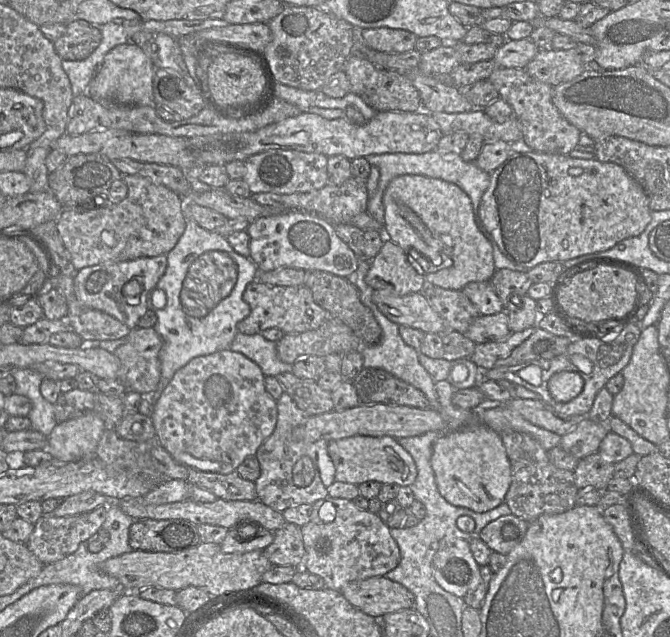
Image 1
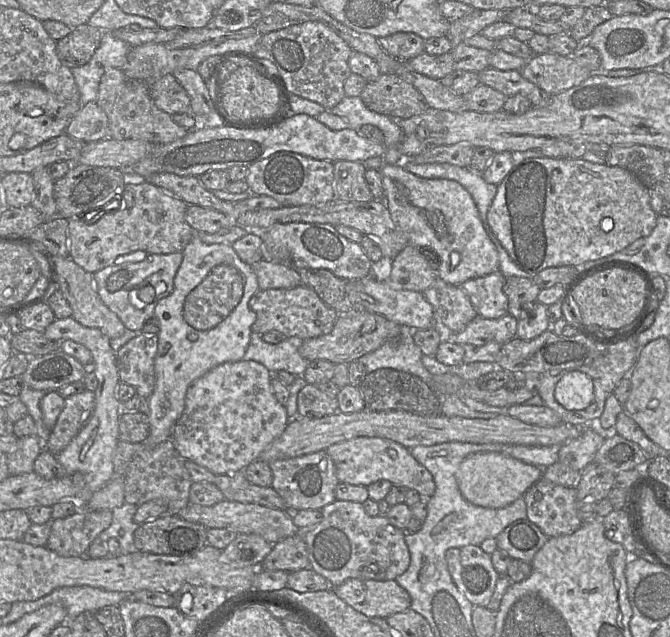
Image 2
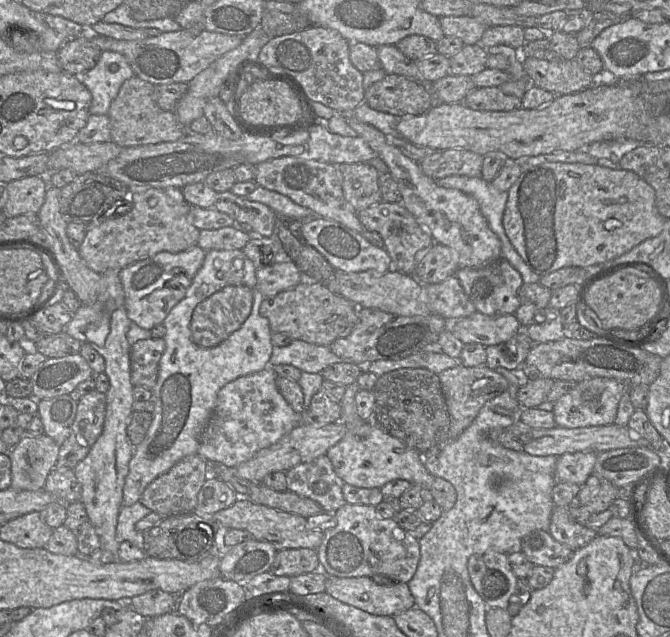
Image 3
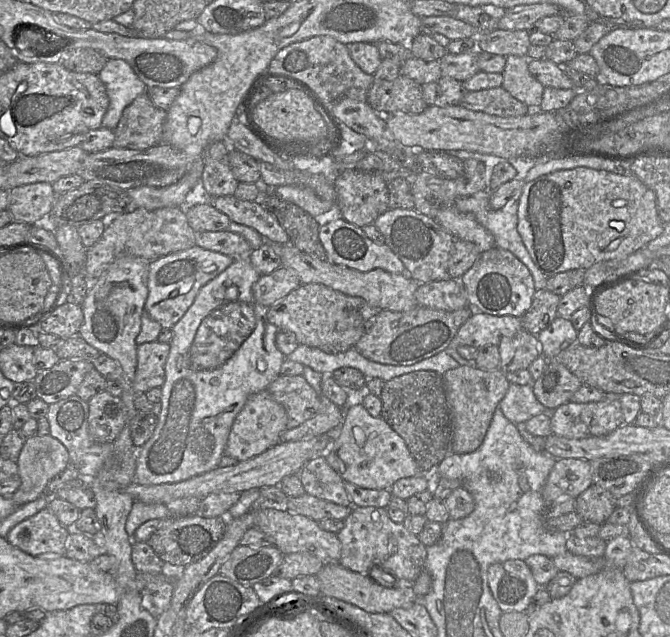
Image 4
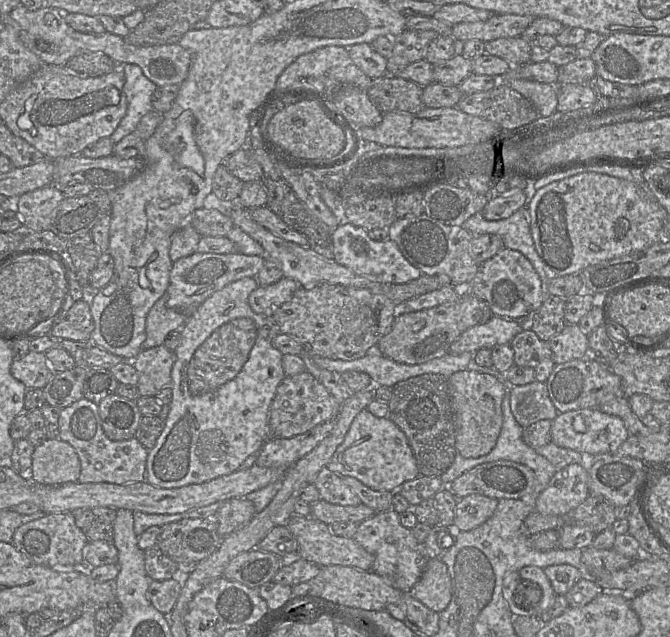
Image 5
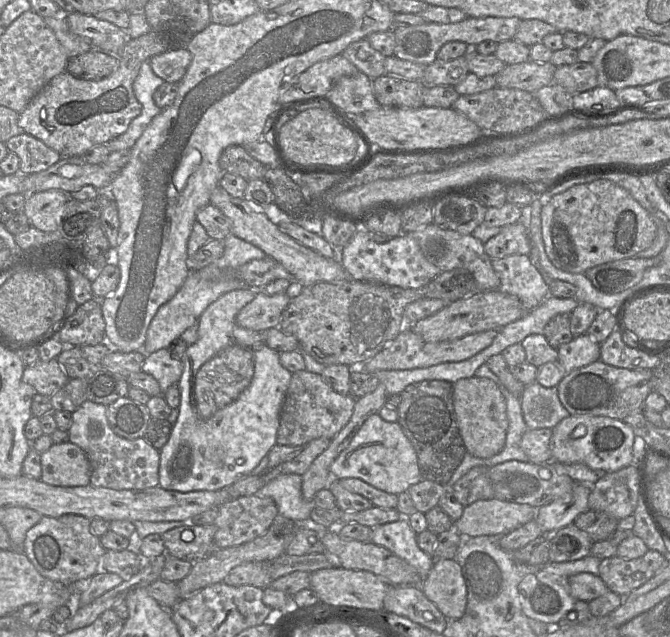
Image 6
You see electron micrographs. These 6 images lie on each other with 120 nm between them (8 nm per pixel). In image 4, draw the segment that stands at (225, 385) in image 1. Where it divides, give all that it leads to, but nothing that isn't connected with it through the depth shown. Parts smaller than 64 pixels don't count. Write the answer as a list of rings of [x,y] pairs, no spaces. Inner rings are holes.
[[[267,390],[253,394],[233,422],[224,455],[233,457],[238,462],[251,459],[277,445],[285,430],[287,414],[283,406],[275,401]]]

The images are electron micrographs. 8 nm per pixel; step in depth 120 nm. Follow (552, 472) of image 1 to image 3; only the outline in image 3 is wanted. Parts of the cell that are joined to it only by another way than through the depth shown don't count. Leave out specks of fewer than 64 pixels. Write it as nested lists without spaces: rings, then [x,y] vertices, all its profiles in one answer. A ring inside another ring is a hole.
[[[570,506],[553,507],[548,532],[556,541],[574,551],[588,545],[598,535],[598,530],[573,521],[569,509]]]

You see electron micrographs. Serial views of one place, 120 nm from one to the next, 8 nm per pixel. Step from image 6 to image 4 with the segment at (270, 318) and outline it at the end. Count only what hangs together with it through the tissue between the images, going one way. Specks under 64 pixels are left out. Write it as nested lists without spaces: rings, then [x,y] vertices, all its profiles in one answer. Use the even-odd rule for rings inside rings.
[[[281,266],[268,275],[260,276],[253,285],[253,296],[257,303],[270,307],[301,284],[300,278],[294,270]]]

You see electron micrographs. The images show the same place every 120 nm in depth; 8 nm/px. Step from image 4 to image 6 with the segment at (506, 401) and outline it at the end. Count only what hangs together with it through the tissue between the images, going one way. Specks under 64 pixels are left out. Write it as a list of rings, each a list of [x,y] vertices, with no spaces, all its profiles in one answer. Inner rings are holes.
[[[536,381],[525,386],[519,398],[528,429],[553,429],[570,416],[559,399],[557,387],[544,387]]]

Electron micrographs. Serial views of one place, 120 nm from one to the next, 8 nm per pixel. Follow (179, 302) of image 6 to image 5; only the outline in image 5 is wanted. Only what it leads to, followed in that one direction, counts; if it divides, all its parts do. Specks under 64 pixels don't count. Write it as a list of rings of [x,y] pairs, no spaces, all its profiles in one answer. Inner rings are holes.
[[[167,292],[152,306],[146,318],[146,339],[142,349],[164,344],[167,335],[181,329],[188,320],[185,313],[167,307]]]

